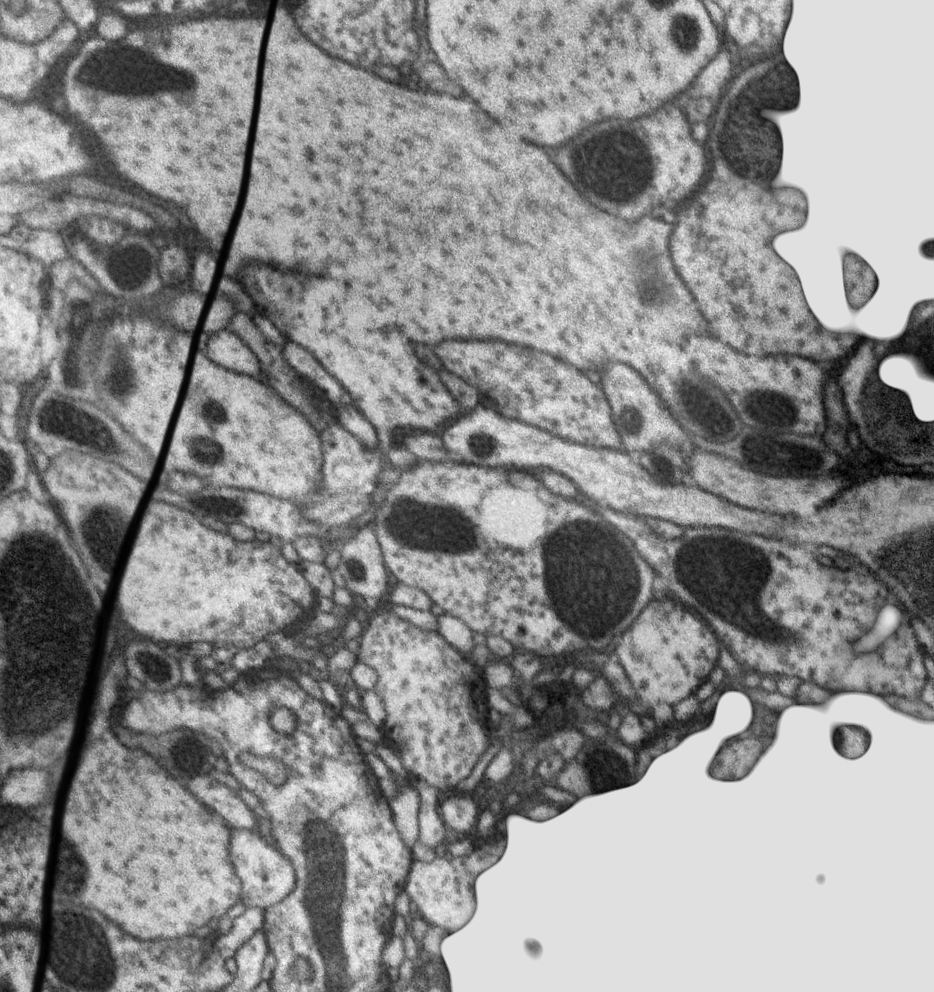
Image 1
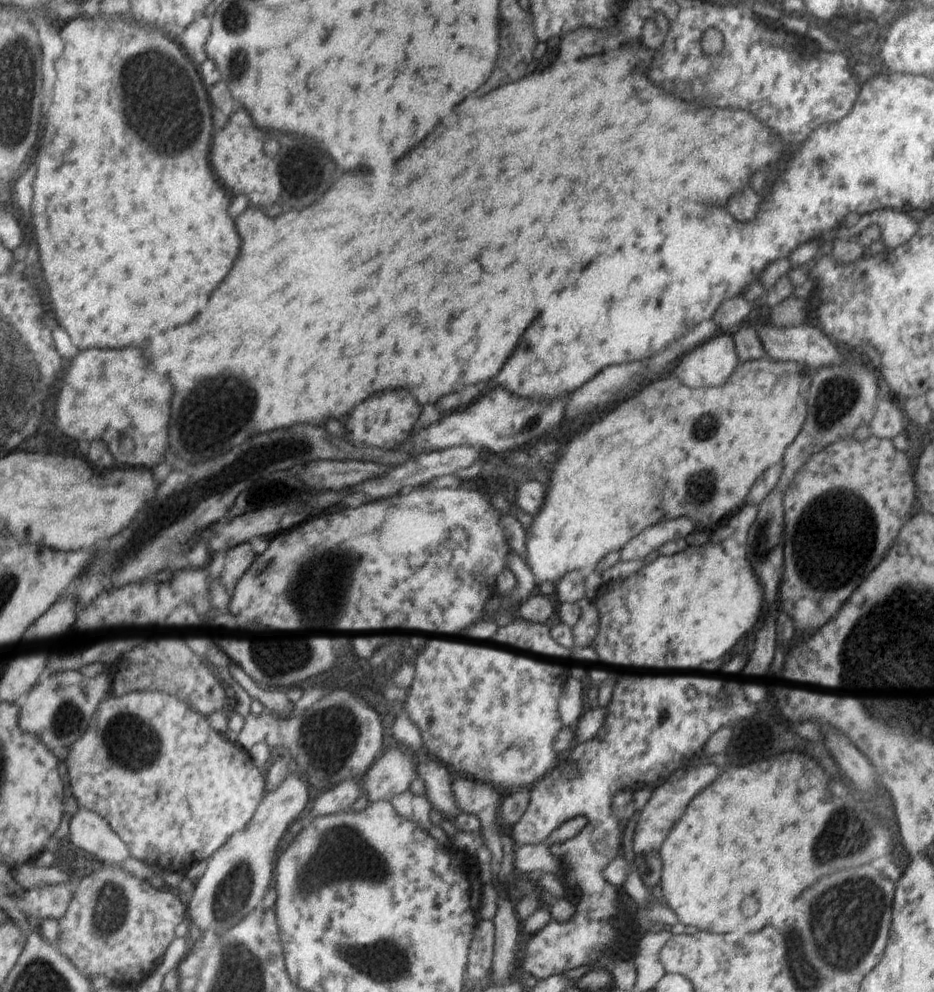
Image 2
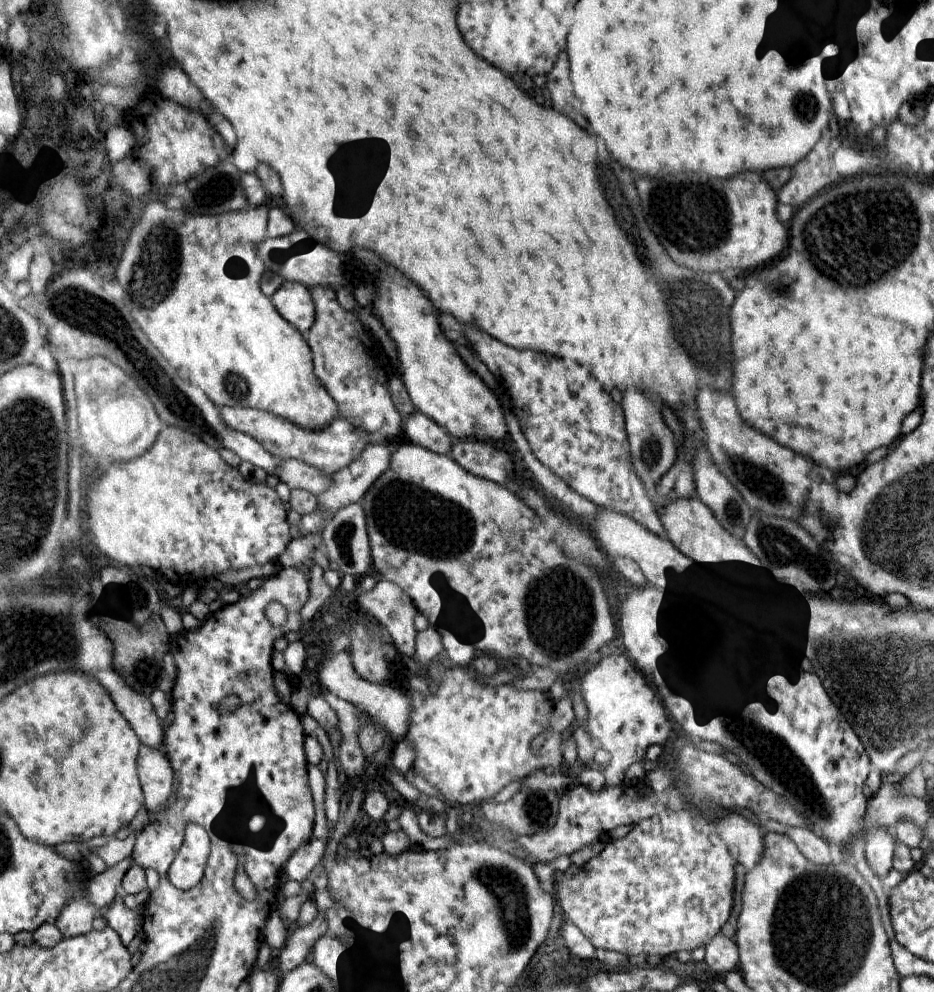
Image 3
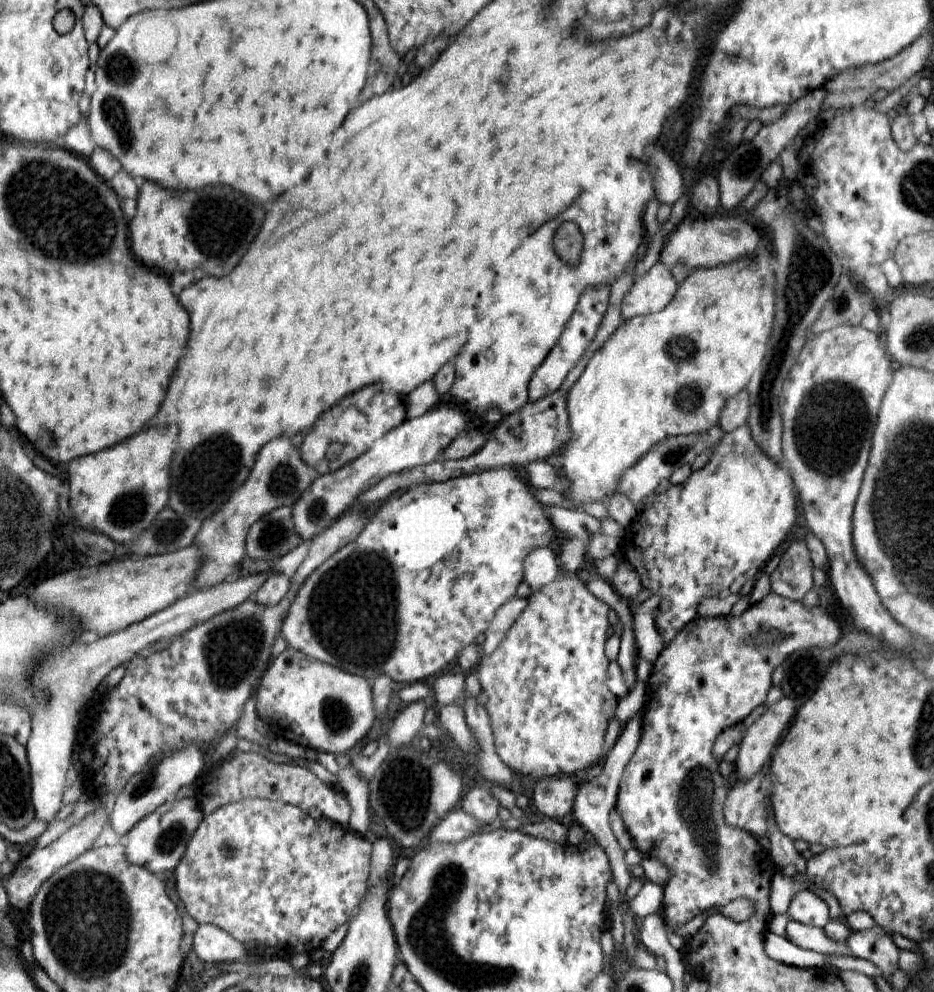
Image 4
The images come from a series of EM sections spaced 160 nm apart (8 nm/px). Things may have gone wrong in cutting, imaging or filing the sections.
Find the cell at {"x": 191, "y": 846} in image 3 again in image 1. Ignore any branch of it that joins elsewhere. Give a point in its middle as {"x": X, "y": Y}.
{"x": 267, "y": 877}

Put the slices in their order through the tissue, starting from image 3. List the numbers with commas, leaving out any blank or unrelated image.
3, 1, 4, 2

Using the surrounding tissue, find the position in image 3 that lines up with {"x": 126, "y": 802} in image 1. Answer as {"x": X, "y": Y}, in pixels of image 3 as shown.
{"x": 68, "y": 705}

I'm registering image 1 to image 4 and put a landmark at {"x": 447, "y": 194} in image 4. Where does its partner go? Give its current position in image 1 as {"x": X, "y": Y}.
{"x": 392, "y": 198}

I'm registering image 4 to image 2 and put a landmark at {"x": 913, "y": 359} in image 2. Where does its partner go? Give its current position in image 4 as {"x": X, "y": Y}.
{"x": 853, "y": 231}

